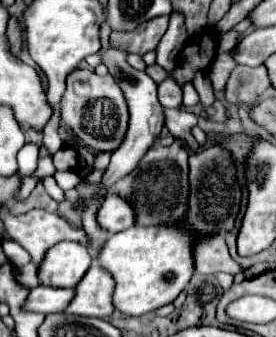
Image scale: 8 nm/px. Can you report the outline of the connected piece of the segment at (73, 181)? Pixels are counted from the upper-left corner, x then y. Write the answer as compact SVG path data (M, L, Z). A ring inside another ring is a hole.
M57 171L53 177L55 177L55 181L59 183L59 187L61 187L63 191L73 189L77 183L81 183L81 181L83 181L83 177L81 177L81 175L77 175L77 171L63 171L63 173L59 173L59 171Z

